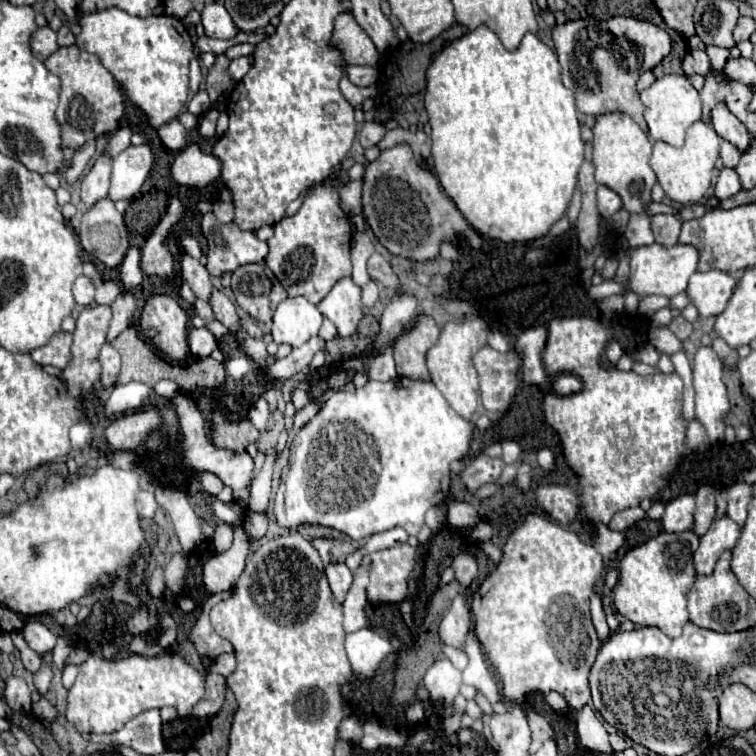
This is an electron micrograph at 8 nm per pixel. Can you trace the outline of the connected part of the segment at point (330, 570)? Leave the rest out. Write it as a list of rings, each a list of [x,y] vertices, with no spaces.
[[[328,564],[326,566],[326,578],[330,582],[332,594],[338,602],[344,602],[344,596],[352,584],[352,572],[346,564]]]

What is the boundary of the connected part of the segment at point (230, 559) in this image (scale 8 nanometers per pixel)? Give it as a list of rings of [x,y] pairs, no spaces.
[[[242,526],[234,528],[234,544],[224,554],[210,558],[204,564],[202,582],[208,594],[232,590],[244,570],[244,560],[248,554],[248,536]]]

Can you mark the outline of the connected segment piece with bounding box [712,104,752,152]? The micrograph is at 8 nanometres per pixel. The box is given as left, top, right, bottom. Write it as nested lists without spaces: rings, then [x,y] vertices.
[[[716,104],[712,108],[712,126],[714,126],[714,130],[716,130],[718,136],[722,136],[724,140],[728,140],[730,144],[734,144],[736,148],[740,148],[742,152],[752,142],[752,136],[746,130],[746,126],[726,108],[726,104]]]

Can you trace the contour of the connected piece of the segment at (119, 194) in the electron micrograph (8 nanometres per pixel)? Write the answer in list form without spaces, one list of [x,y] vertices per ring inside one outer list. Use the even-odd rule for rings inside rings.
[[[130,144],[124,152],[114,158],[112,180],[110,180],[110,200],[130,200],[134,198],[144,180],[148,178],[154,164],[154,154],[150,146]]]

